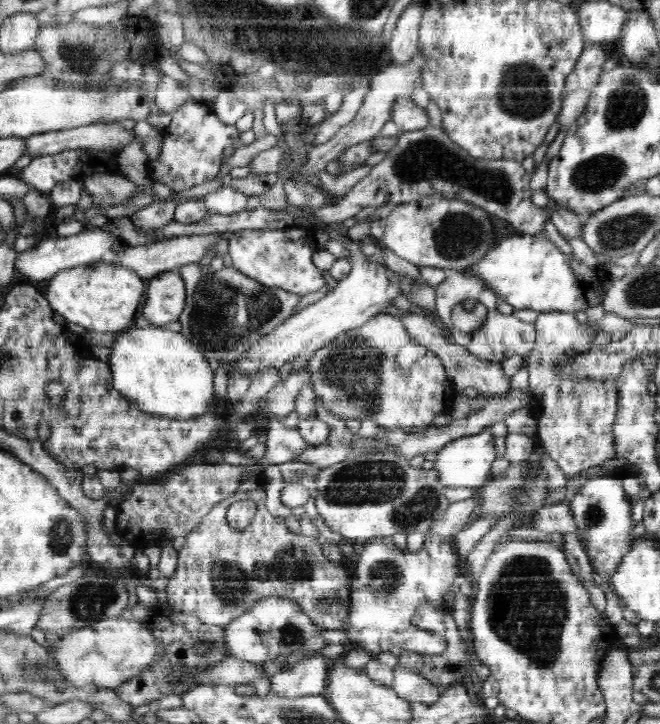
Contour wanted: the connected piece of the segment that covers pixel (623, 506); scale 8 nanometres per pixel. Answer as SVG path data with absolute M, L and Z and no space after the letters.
M604 474L588 480L570 500L570 511L574 517L579 540L585 540L585 552L589 563L600 577L612 577L617 572L624 554L633 545L632 530L635 528L632 511L633 502L624 491L622 479L614 474Z

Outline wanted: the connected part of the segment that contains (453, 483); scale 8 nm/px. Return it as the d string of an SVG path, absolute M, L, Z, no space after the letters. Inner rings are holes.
M490 428L463 438L458 438L438 451L433 471L438 475L438 481L444 489L450 487L472 488L482 486L491 477L493 463L497 460L494 447L495 438Z

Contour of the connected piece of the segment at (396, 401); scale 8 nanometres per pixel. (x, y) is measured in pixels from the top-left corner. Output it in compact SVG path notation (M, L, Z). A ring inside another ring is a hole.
M382 311L370 318L364 326L348 329L346 332L338 334L336 338L332 338L332 342L326 344L324 348L315 350L307 360L307 364L309 383L312 384L313 392L316 393L317 402L322 403L330 414L342 419L374 420L379 427L387 427L389 431L402 429L407 432L418 432L429 429L433 426L432 422L434 422L435 416L442 413L450 413L452 403L457 396L456 389L447 381L446 367L443 365L442 359L436 356L434 351L431 351L427 346L422 346L410 337L410 333L406 330L400 317L395 317Z

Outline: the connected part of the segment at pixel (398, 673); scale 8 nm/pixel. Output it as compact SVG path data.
M398 666L394 670L391 687L407 701L432 703L437 700L440 688L432 684L427 678L416 674L406 667Z

